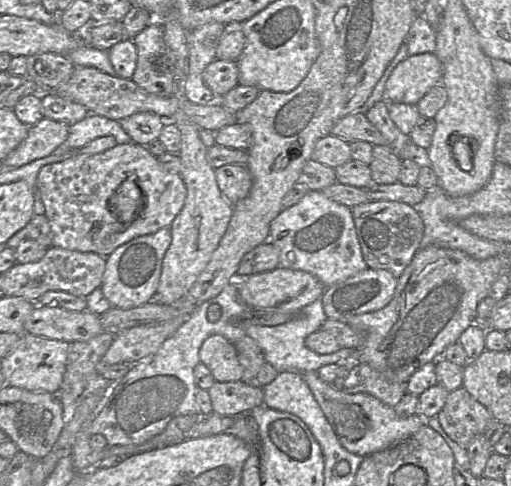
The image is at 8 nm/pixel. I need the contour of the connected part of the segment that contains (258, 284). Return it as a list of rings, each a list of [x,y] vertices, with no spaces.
[[[277,267],[264,273],[238,278],[239,295],[250,308],[277,308],[282,312],[297,313],[303,307],[321,299],[326,286],[311,273]]]

